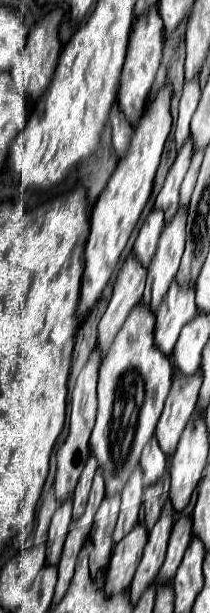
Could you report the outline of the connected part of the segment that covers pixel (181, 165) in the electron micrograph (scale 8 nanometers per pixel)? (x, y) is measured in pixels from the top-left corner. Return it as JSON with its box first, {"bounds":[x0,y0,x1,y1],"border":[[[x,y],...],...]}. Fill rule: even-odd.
{"bounds":[155,139,193,223],"border":[[[187,139],[183,149],[179,151],[175,163],[169,169],[169,175],[165,179],[165,185],[163,185],[161,193],[157,195],[155,207],[165,213],[165,223],[169,223],[179,209],[179,187],[183,183],[183,177],[185,177],[187,169],[189,169],[191,155],[193,155],[193,145],[191,145],[191,139]]]}

